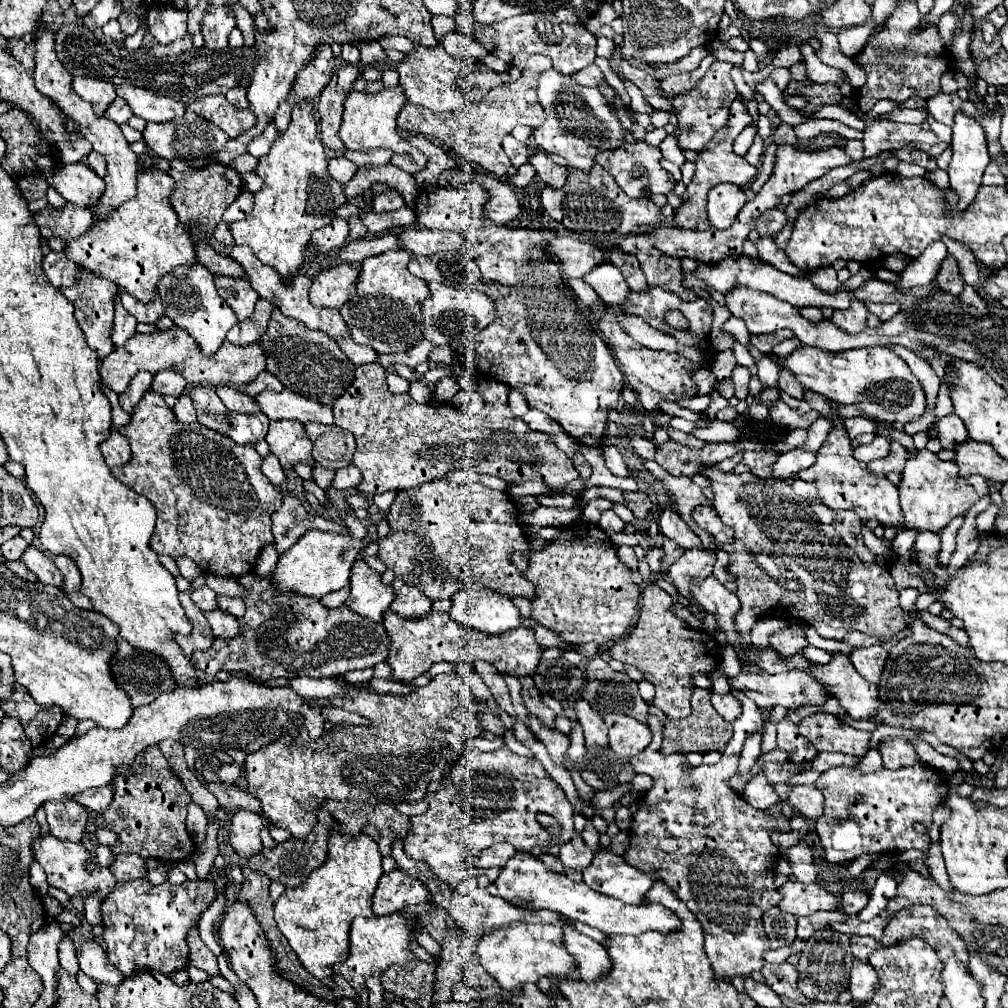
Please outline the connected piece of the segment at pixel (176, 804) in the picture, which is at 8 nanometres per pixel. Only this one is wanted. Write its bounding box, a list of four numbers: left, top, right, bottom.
[102,744,194,862]

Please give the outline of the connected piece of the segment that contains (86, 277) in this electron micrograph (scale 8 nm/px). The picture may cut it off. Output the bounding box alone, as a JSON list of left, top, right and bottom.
[60,266,118,358]

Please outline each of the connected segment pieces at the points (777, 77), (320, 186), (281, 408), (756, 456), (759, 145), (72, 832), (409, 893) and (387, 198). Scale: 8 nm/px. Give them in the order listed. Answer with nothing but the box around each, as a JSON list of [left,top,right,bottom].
[[770,67,791,91],[228,102,346,280],[252,390,334,424],[742,450,778,478],[744,138,764,166],[44,798,88,842],[372,868,428,916],[372,192,404,212]]

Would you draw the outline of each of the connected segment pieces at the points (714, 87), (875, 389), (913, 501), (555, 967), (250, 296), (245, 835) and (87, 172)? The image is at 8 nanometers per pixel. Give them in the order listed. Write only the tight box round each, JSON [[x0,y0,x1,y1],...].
[[672,60,738,152],[782,346,924,424],[898,450,988,534],[478,922,576,994],[214,276,258,320],[230,808,264,858],[46,162,104,208]]

